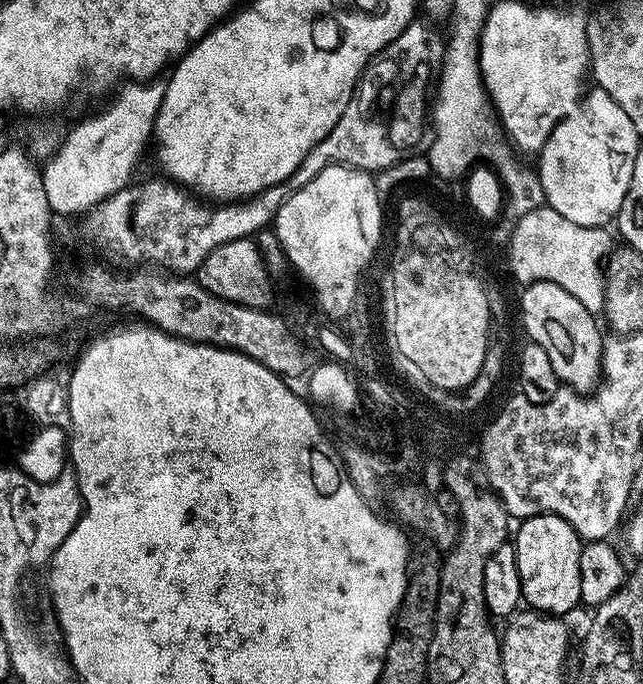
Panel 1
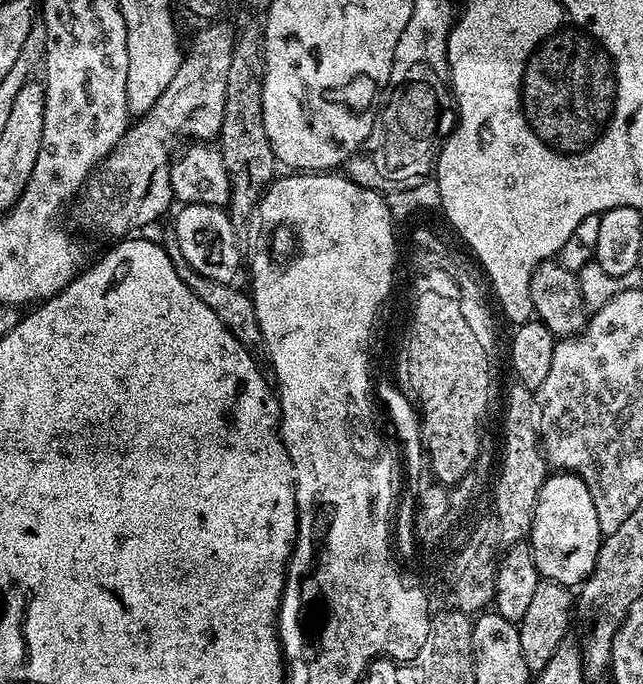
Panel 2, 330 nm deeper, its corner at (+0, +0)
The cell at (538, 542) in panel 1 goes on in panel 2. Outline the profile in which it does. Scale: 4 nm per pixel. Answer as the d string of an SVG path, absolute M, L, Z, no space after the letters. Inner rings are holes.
M553 471L544 479L542 490L538 490L538 506L534 506L534 522L530 533L534 566L538 566L541 577L569 586L583 585L594 570L601 543L598 510L594 510L594 498L590 498L590 490L586 482L580 476L575 476L573 472Z

